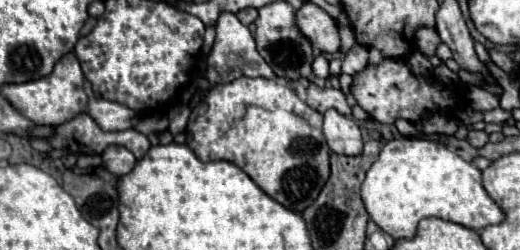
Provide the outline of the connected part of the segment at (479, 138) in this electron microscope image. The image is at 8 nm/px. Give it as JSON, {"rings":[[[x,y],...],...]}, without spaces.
{"rings":[[[470,130],[466,140],[474,146],[474,148],[482,148],[486,142],[488,142],[488,134],[482,132],[482,130]]]}

